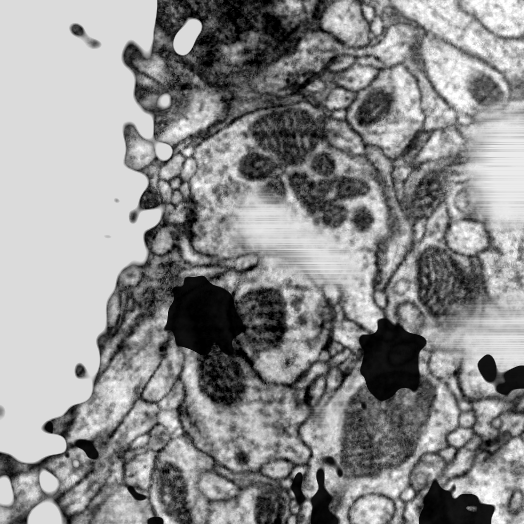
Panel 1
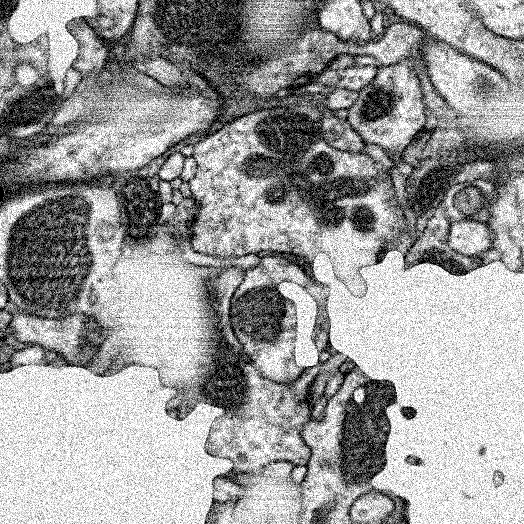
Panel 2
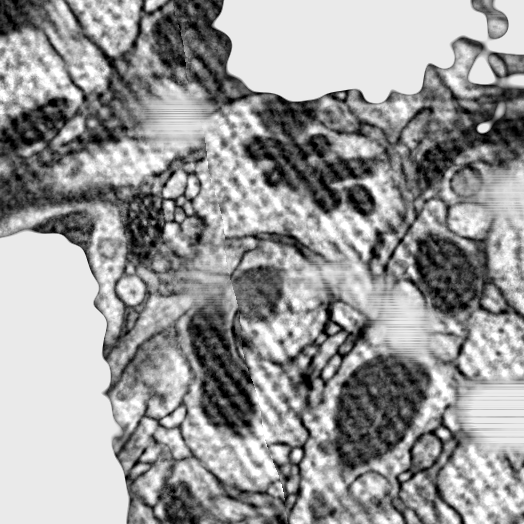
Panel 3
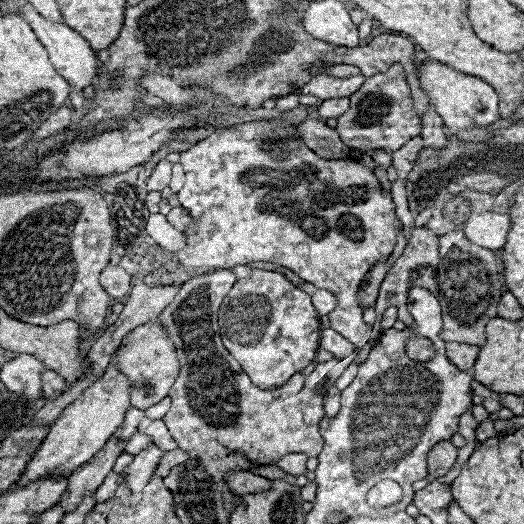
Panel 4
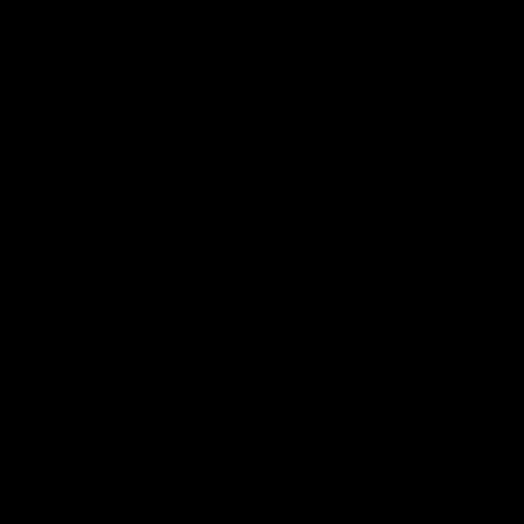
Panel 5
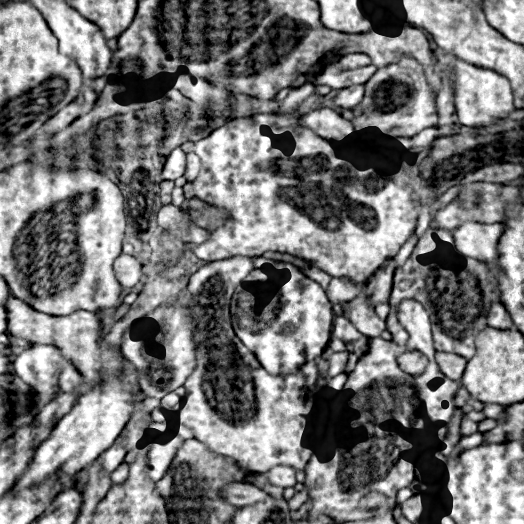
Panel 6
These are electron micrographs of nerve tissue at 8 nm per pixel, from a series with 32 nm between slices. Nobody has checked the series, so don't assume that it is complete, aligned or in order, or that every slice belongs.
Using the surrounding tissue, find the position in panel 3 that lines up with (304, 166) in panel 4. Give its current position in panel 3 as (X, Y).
(314, 138)

